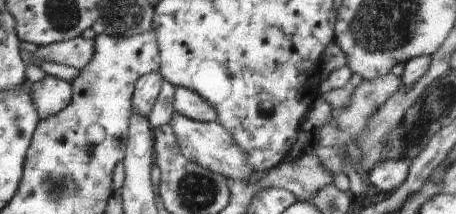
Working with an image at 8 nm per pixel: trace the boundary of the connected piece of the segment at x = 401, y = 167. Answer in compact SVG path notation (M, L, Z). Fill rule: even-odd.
M404 159L382 160L369 173L372 185L378 192L392 193L406 180L410 164L410 161L404 161Z

